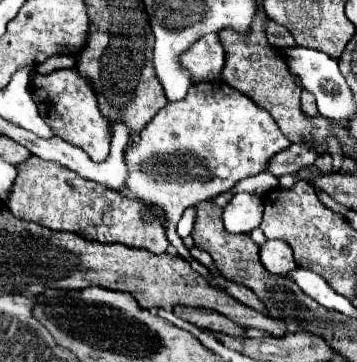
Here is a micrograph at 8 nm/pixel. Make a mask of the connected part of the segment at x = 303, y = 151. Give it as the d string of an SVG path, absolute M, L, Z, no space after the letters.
M293 143L289 149L277 153L267 171L275 177L281 177L285 173L297 173L303 167L313 165L313 161L319 157L319 153L315 151L315 143Z

